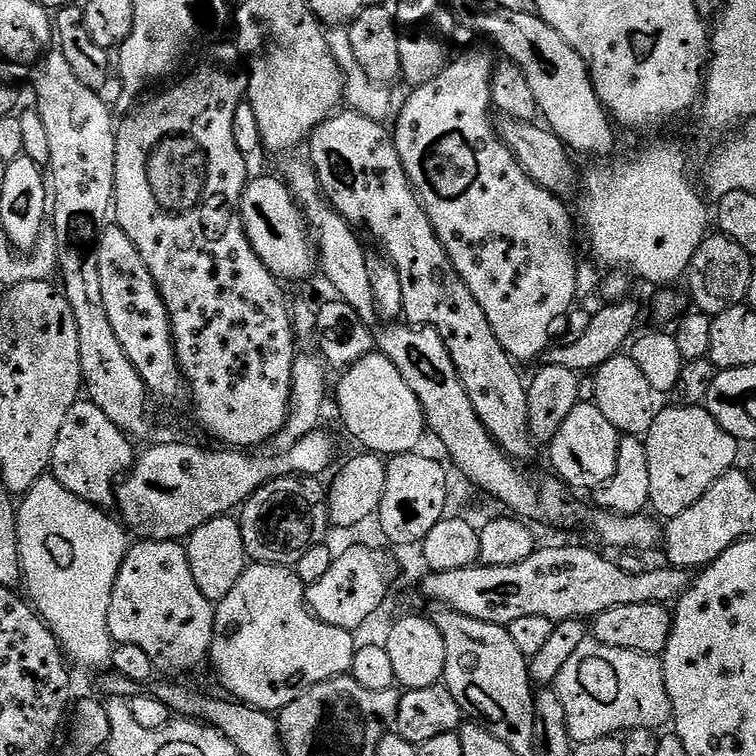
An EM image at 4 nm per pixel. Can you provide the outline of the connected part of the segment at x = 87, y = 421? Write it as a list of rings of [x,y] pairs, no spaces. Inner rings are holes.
[[[87,398],[76,401],[66,413],[58,442],[54,442],[50,474],[63,488],[96,508],[111,509],[116,504],[116,490],[122,477],[134,463],[133,441],[94,402]]]

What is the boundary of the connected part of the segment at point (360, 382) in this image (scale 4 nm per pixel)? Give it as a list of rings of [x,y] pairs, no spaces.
[[[373,350],[368,356],[343,369],[340,385],[335,385],[336,404],[340,407],[340,420],[344,428],[361,444],[361,449],[381,458],[401,456],[417,451],[420,439],[426,436],[424,411],[414,398],[414,390],[406,386],[398,366],[390,358]]]

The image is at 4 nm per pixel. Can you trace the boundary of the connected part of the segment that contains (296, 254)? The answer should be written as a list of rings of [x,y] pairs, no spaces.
[[[260,176],[249,179],[240,203],[240,216],[253,250],[273,276],[281,282],[304,280],[318,268],[318,252],[312,243],[308,221],[296,204],[292,192],[283,179]]]

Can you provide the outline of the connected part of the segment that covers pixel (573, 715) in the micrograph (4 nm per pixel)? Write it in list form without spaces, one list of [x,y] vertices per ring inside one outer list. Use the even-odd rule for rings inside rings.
[[[586,638],[558,674],[554,691],[562,702],[562,710],[566,710],[566,722],[570,730],[570,738],[576,744],[594,742],[594,738],[616,736],[629,732],[632,728],[650,728],[660,730],[672,718],[670,698],[666,694],[664,681],[664,665],[661,657],[646,652],[622,650],[614,646],[606,646],[595,638]]]

